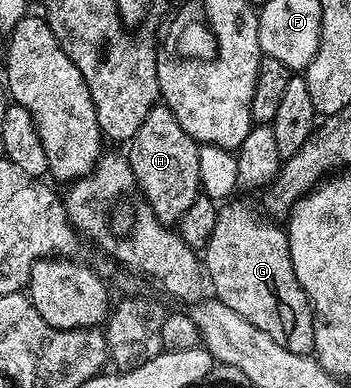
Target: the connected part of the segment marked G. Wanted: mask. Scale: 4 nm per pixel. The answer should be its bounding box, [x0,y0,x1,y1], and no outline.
[205,201,315,354]

